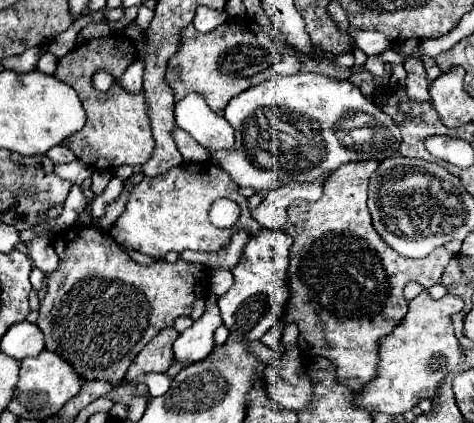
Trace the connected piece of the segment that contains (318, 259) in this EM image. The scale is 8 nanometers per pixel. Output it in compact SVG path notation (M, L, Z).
M377 161L343 165L343 169L337 169L325 179L323 197L319 201L295 201L287 209L289 221L283 229L287 235L293 237L289 253L289 301L285 321L297 323L297 345L301 353L307 357L319 355L331 359L337 365L339 383L351 387L357 393L377 377L379 339L389 335L407 313L407 299L403 297L405 285L409 281L415 281L425 289L437 285L441 281L443 269L453 257L445 247L435 249L429 257L423 259L407 259L389 249L389 245L375 233L367 209L367 183L375 169Z

